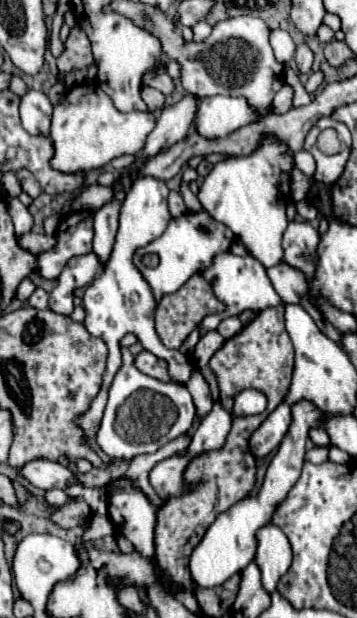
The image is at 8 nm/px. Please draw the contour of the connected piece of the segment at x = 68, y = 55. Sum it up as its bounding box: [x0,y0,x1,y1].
[56,25,94,73]

